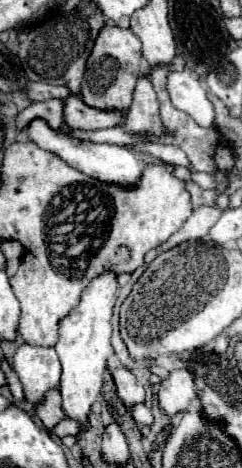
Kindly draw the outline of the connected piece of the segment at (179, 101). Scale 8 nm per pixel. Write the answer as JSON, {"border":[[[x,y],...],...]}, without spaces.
{"border":[[[191,70],[169,72],[167,74],[167,92],[175,108],[187,112],[199,126],[211,128],[215,110],[213,104],[207,100],[205,84]]]}

